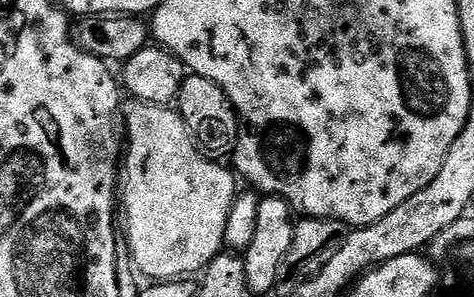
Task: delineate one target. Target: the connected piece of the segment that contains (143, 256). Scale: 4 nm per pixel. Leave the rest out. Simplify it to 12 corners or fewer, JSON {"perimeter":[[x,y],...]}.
{"perimeter":[[179,110],[126,111],[122,231],[152,281],[221,254],[238,179]]}

